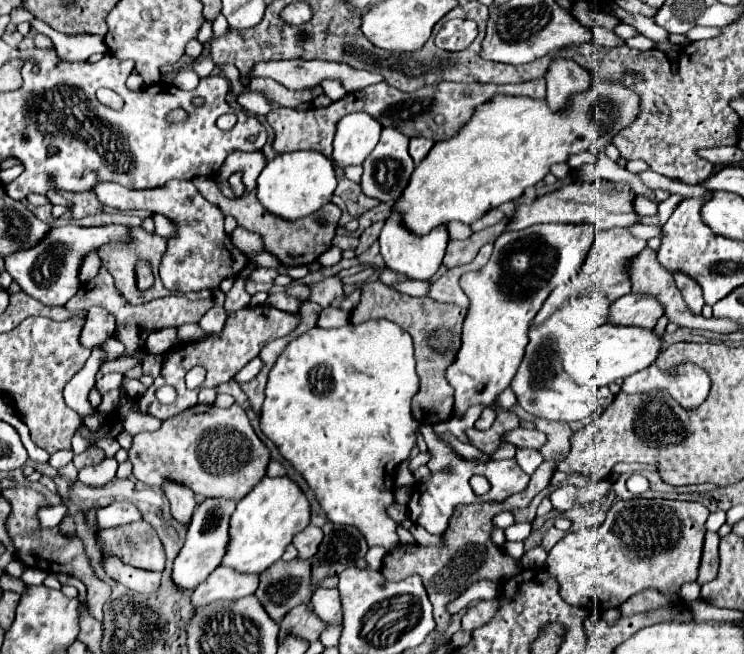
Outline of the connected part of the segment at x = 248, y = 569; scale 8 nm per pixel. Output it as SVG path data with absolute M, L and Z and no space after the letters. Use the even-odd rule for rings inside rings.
M288 476L262 478L254 490L244 496L230 518L230 542L220 566L232 568L240 574L262 574L276 560L282 558L294 534L310 524L310 504L304 492Z

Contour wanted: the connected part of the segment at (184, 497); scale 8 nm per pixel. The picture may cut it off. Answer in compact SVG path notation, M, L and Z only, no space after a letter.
M162 482L162 490L170 500L172 516L180 522L188 522L196 506L196 494L192 490L186 490L186 486L182 486L180 482Z

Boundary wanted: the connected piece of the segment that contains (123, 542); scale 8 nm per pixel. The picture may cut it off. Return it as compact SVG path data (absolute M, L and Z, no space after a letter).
M132 522L126 526L102 530L106 550L120 556L126 564L144 570L164 570L164 548L156 530L148 522Z

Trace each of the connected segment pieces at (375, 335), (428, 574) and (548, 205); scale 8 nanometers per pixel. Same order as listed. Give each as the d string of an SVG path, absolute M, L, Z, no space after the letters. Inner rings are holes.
M380 318L380 320L362 322L358 326L348 324L348 326L332 328L332 330L312 328L310 332L292 340L286 346L286 350L282 352L282 356L278 358L278 362L274 364L274 368L270 370L268 384L266 384L266 400L260 410L260 428L262 428L264 436L270 438L276 444L276 448L280 450L280 454L294 466L294 470L302 474L302 478L312 488L318 504L326 512L328 520L338 522L338 524L358 526L360 532L366 536L368 546L384 546L388 552L394 550L394 546L400 546L400 538L396 532L398 522L388 516L388 506L394 504L394 470L398 464L402 464L410 456L412 448L416 446L416 430L420 426L416 422L416 418L412 416L412 396L416 392L418 392L418 374L416 374L416 360L414 360L414 342L412 342L410 334L406 330L402 330L396 322Z
M546 464L546 474L532 474L530 486L522 490L522 494L514 494L506 498L506 502L486 502L486 504L468 504L468 506L458 506L454 512L454 518L450 520L450 526L446 530L446 546L444 548L430 548L430 546L400 546L396 548L390 556L384 556L382 572L388 580L402 580L410 574L420 574L424 580L424 586L428 590L430 602L434 606L434 620L436 628L442 632L450 626L452 616L446 610L446 606L458 598L464 590L468 590L474 582L480 580L492 580L492 582L506 582L512 576L516 576L522 570L522 562L506 554L500 546L492 542L492 530L496 528L492 518L500 512L506 510L516 510L516 508L526 508L530 500L548 486L552 478L554 466Z
M600 182L600 184L568 184L552 194L536 198L530 206L518 206L508 230L522 230L542 222L568 222L568 224L592 224L596 230L610 230L616 226L636 224L636 214L630 206L632 188L624 182Z

